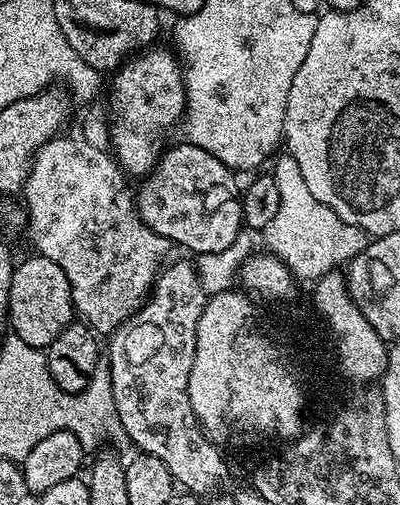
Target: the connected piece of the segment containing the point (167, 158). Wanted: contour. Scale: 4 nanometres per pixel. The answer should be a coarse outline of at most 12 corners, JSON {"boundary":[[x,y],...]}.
{"boundary":[[196,145],[170,146],[139,218],[192,255],[244,228],[241,185]]}

